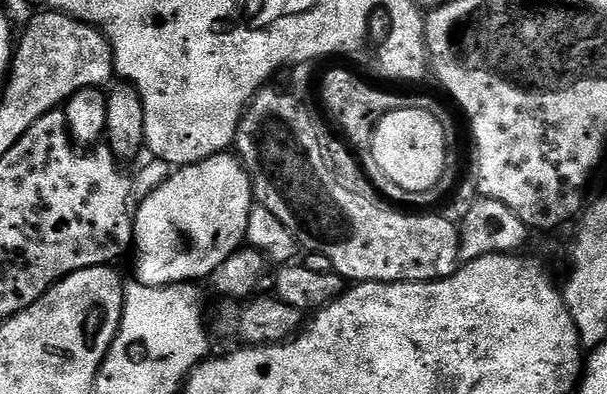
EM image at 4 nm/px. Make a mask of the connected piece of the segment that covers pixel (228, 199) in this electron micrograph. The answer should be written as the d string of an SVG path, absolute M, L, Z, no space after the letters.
M225 153L173 170L164 183L143 196L139 203L140 208L135 208L132 220L135 278L147 286L166 287L172 283L195 284L198 279L207 280L222 265L222 261L245 246L254 196L244 164L235 154Z

